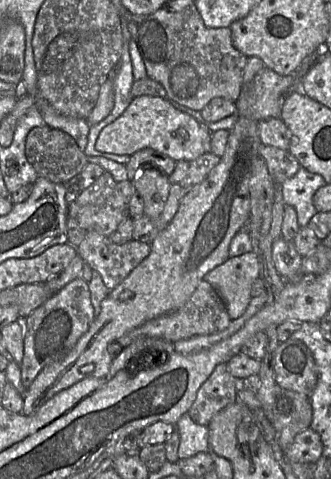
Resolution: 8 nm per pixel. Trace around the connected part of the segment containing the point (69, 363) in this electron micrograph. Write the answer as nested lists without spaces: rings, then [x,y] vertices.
[[[248,57],[244,68],[241,93],[235,103],[237,122],[230,130],[225,153],[220,157],[219,163],[202,182],[185,195],[175,217],[151,243],[150,254],[102,301],[99,315],[76,345],[61,361],[47,365],[37,375],[24,393],[22,414],[34,414],[56,394],[86,378],[107,377],[114,359],[109,352],[111,343],[143,323],[182,307],[204,277],[215,267],[228,260],[230,243],[248,222],[250,216],[250,179],[254,173],[256,160],[259,157],[259,146],[262,142],[258,133],[259,121],[249,118],[247,115],[249,115],[251,106],[256,102],[254,78],[264,67],[264,62],[259,57]]]

